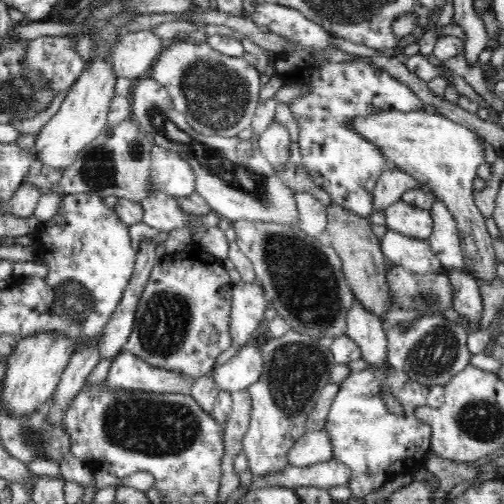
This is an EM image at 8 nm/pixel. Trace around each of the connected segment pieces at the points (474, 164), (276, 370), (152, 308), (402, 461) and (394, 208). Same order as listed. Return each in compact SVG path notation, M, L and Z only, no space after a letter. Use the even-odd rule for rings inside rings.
M424 109L408 112L383 110L370 116L358 116L352 119L350 128L378 147L393 166L411 174L417 182L428 185L437 200L446 205L457 222L462 253L472 263L469 270L474 279L488 282L498 278L492 238L486 230L484 215L473 198L478 167L486 163L482 138L446 116L428 114Z
M292 330L278 338L262 337L260 353L262 353L264 368L260 378L247 388L252 400L252 411L248 430L242 439L242 446L253 476L268 476L288 466L288 452L305 433L306 418L316 407L322 389L329 383L331 368L336 362L328 340L310 338Z
M192 241L182 252L164 255L154 266L139 298L133 329L123 346L124 350L158 368L184 373L194 381L199 379L216 368L216 358L232 345L230 302L234 285L221 260L214 254L205 252L198 241Z
M371 364L364 370L351 371L350 376L340 383L340 390L328 412L326 433L332 443L332 457L346 464L351 470L347 484L354 498L363 502L364 496L380 489L386 482L394 480L398 474L412 474L424 466L424 455L431 448L431 427L414 415L414 410L422 406L439 409L445 400L443 385L426 386L412 380L406 373L391 365L377 368ZM382 391L388 391L402 404L404 414L392 414L382 400Z
M402 200L385 209L387 229L417 239L427 239L432 232L430 211L417 208Z

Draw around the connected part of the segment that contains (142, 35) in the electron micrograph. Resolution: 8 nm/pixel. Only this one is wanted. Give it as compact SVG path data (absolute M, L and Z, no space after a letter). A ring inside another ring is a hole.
M150 29L132 30L115 42L107 60L113 66L114 74L135 81L150 74L163 46L161 38Z

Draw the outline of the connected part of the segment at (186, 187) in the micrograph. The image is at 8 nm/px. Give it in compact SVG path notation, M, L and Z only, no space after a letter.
M155 145L150 163L150 179L155 188L175 198L194 194L195 174L180 154Z

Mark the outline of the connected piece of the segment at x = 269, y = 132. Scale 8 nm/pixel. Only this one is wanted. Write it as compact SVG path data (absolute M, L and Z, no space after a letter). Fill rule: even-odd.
M274 121L256 140L260 151L274 170L284 167L290 159L290 134L286 127Z

